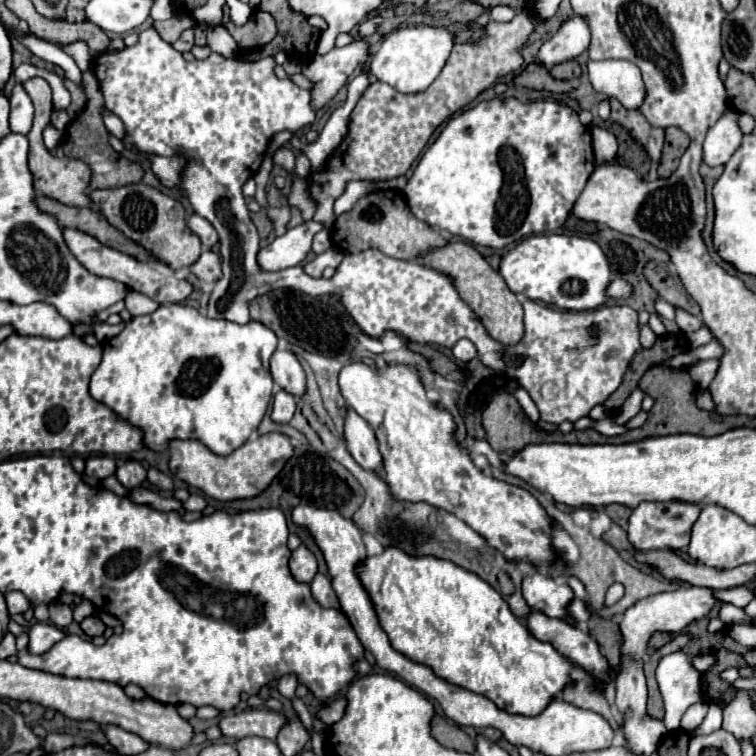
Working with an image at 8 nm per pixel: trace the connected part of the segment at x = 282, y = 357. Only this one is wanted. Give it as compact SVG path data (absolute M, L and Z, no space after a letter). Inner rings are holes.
M279 339L278 348L270 358L270 374L272 374L274 382L278 384L278 388L282 388L294 396L302 396L306 390L304 368L300 366L298 358L286 349L287 345L286 339Z

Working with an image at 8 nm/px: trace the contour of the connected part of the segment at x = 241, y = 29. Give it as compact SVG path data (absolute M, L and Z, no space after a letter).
M228 6L222 8L224 10L224 18L222 18L222 24L224 28L234 36L234 40L238 42L240 48L246 48L246 50L252 50L252 48L262 48L266 46L268 42L272 42L278 34L276 30L276 22L274 18L268 14L268 12L254 12L250 16L250 20L244 24L244 26L234 26L232 20L230 20L230 12L228 12Z

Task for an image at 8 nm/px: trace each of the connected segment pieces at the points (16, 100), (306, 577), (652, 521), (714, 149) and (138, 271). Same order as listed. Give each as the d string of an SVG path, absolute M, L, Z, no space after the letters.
M16 84L10 96L10 130L18 134L28 134L32 128L32 100L26 90Z
M298 546L290 558L290 572L298 582L312 582L318 572L316 556L306 546Z
M640 502L630 516L628 538L636 550L652 550L652 548L672 548L686 550L690 544L690 532L694 522L700 516L700 506L692 502Z
M728 108L722 118L708 130L704 140L704 162L708 166L726 164L742 142L742 130L738 128L738 112Z
M66 228L64 230L64 240L66 240L70 252L74 254L74 258L90 274L102 276L102 278L112 278L116 282L122 282L122 284L126 284L128 290L136 290L140 294L146 294L148 298L156 300L158 304L184 302L190 296L190 292L192 292L192 286L186 280L176 278L176 274L174 274L174 270L170 266L164 266L164 264L154 266L154 264L148 264L148 262L140 262L134 256L128 256L128 254L120 252L120 250L114 250L110 246L104 246L94 236L90 236L86 232L80 232L80 230L72 230L72 228Z

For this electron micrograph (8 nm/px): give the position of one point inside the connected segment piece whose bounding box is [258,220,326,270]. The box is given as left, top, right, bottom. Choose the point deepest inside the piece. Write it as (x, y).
(291, 248)

